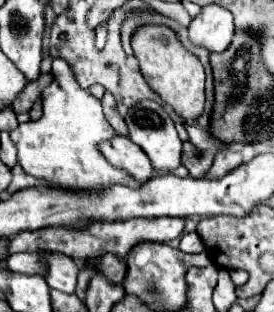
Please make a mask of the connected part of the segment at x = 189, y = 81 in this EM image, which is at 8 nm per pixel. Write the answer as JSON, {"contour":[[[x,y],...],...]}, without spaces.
{"contour":[[[144,26],[138,28],[132,36],[132,48],[134,56],[140,62],[140,70],[148,86],[162,98],[164,104],[170,106],[184,122],[196,120],[204,112],[204,68],[200,60],[190,54],[176,34],[170,28],[164,26]]]}

